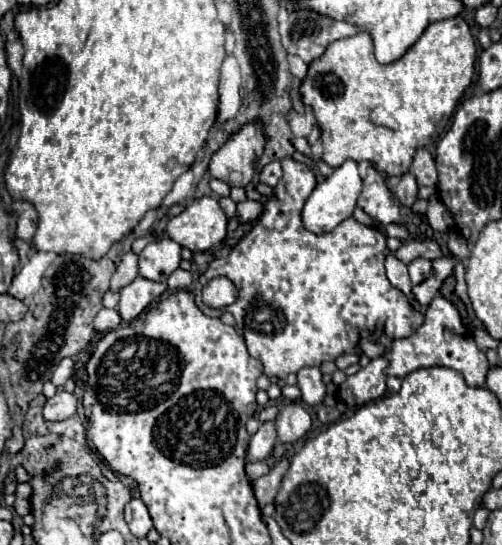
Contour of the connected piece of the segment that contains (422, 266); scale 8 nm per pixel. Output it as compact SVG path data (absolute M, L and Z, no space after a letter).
M416 259L408 265L408 273L410 273L412 285L418 285L420 281L426 281L428 275L432 273L432 263L428 259Z

